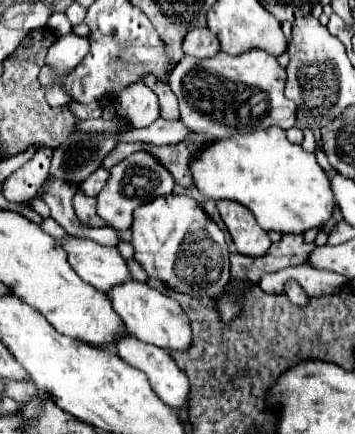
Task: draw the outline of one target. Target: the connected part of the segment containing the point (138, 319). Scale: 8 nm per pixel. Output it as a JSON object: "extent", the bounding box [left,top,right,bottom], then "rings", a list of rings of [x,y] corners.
{"extent":[106,280,192,350],"rings":[[[126,280],[124,284],[112,286],[112,290],[106,292],[108,300],[112,302],[112,308],[118,316],[122,316],[124,328],[128,334],[136,336],[142,342],[160,346],[164,350],[186,350],[192,342],[192,332],[190,332],[190,320],[180,308],[180,304],[158,290],[150,288],[148,284],[136,282],[136,280]]]}

